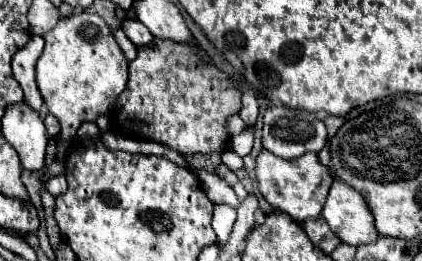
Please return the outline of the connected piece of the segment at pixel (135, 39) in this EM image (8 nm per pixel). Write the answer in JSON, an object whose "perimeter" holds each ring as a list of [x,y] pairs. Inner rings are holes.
{"perimeter":[[[125,18],[123,20],[123,30],[125,34],[129,36],[129,40],[135,44],[135,46],[145,46],[145,44],[153,44],[153,34],[137,20],[131,20],[131,18]]]}

